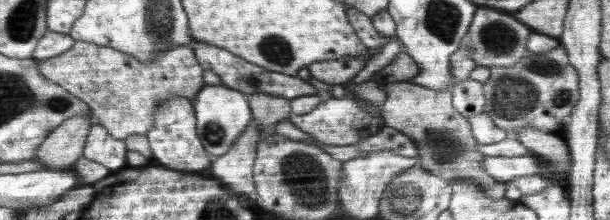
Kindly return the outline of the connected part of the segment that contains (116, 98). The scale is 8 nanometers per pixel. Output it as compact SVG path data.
M77 40L66 52L48 60L35 61L34 64L45 78L49 78L53 83L69 91L71 95L89 104L92 110L91 124L106 127L117 139L126 139L132 134L144 135L153 127L153 111L160 102L166 102L172 96L183 96L194 103L194 98L205 85L204 69L197 63L194 51L188 44L173 45L172 48L156 54L152 62L144 64L121 50Z

